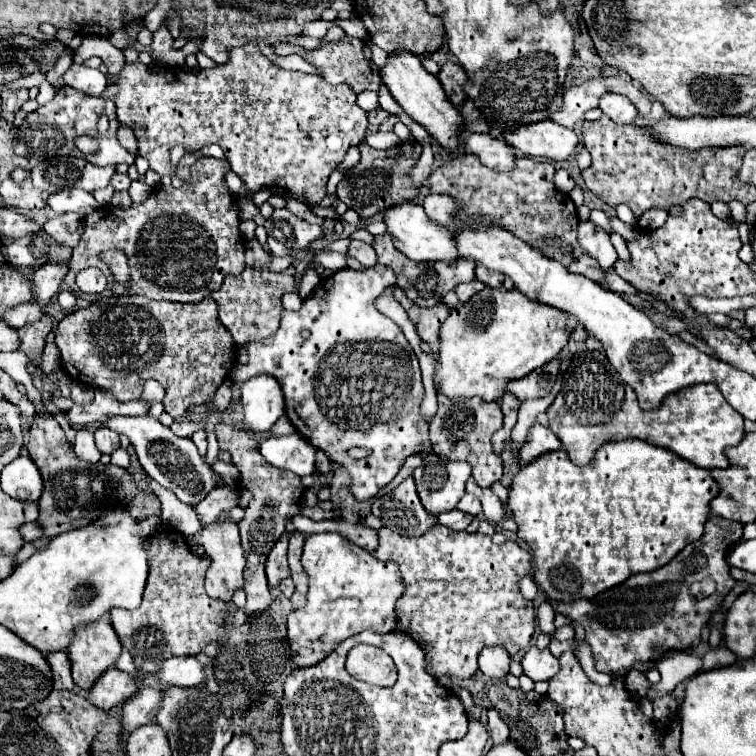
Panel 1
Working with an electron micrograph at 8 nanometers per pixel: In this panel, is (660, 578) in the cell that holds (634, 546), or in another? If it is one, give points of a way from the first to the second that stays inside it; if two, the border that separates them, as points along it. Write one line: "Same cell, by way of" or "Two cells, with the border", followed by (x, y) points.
Two cells, with the border (626, 580), (637, 573), (655, 571), (655, 569), (670, 563), (675, 558), (675, 555), (677, 555)

